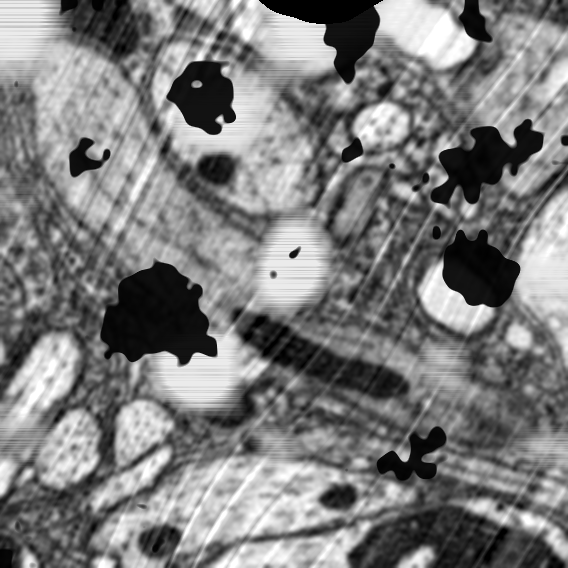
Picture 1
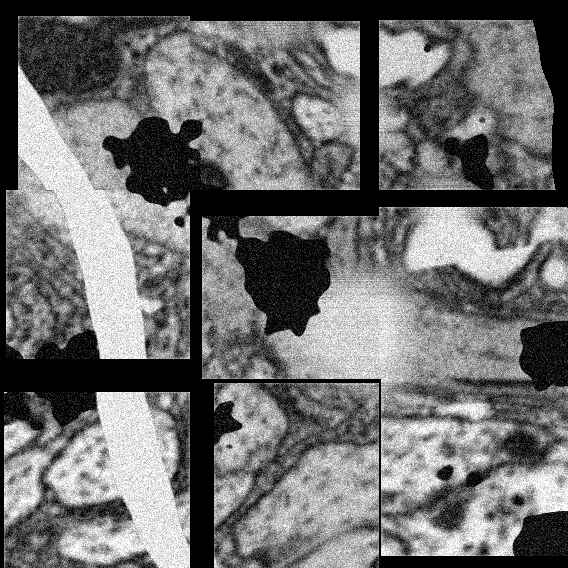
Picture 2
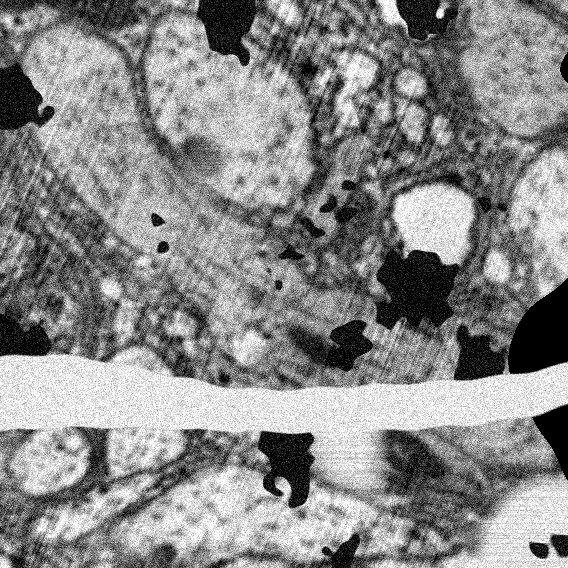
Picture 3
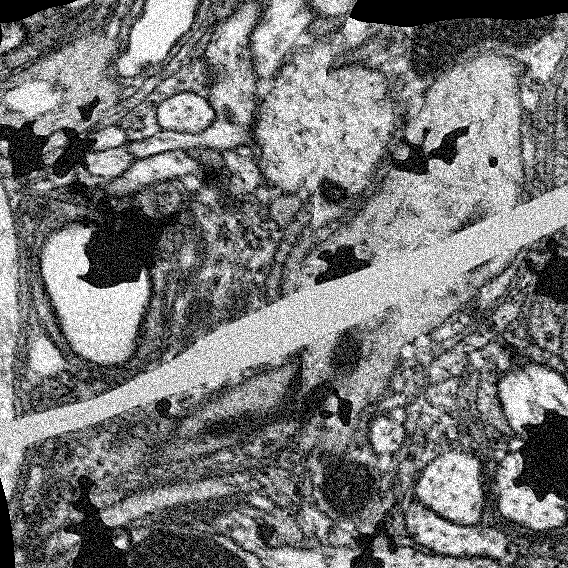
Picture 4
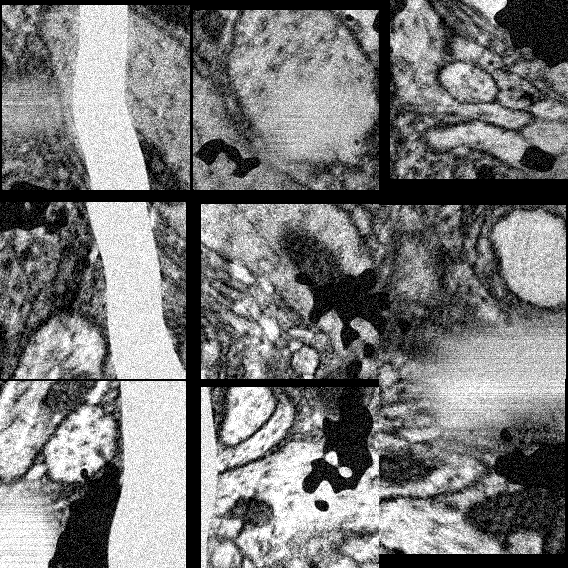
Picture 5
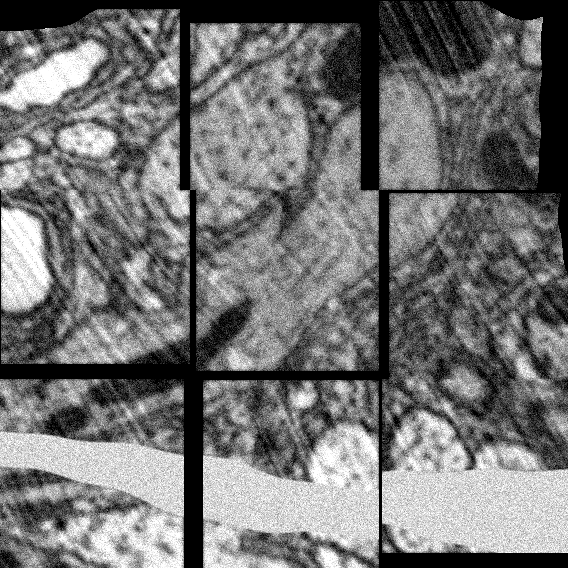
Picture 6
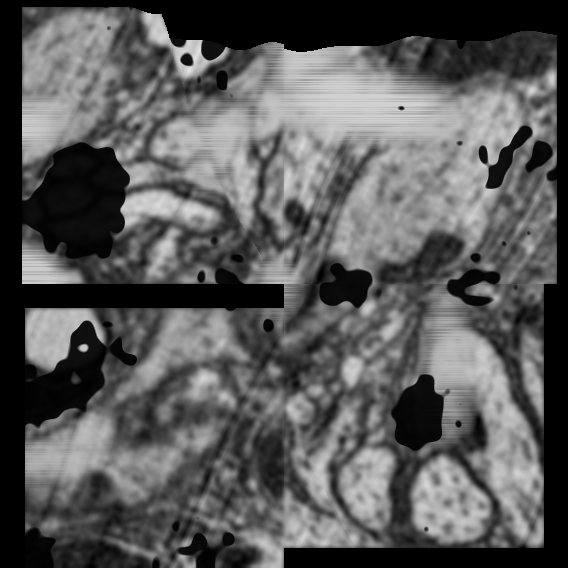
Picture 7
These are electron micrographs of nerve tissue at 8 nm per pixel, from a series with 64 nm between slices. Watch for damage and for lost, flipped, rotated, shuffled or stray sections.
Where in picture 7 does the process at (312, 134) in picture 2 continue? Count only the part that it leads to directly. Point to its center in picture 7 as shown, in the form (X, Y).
(177, 141)

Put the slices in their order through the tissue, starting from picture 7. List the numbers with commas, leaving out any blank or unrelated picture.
7, 5, 4, 1, 6, 3, 2

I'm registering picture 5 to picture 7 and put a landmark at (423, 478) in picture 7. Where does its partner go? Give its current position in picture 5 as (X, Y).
(103, 424)

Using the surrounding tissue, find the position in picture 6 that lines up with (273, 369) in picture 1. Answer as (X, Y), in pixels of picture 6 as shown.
(222, 360)

